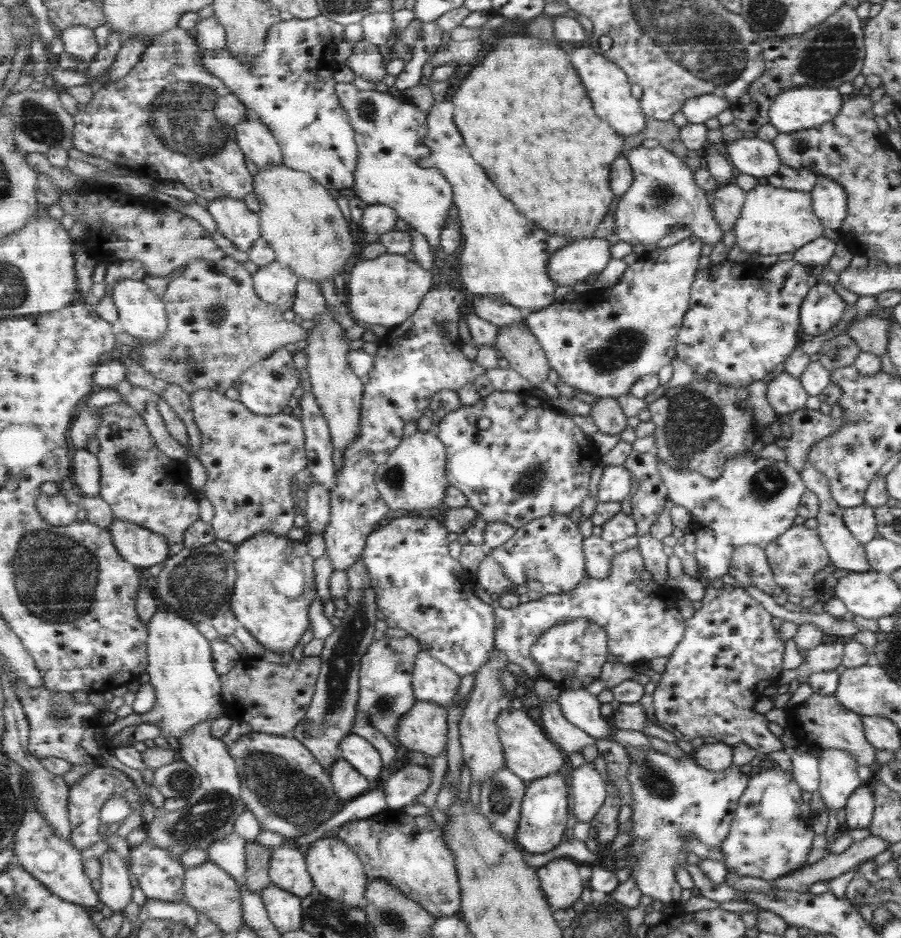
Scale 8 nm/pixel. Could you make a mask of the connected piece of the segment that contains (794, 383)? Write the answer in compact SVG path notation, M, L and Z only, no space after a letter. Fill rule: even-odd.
M785 370L772 376L766 388L767 402L780 416L797 412L806 407L809 394L802 386L800 379L790 376Z

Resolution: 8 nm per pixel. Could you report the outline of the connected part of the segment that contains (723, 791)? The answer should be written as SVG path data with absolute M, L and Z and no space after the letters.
M628 746L628 753L632 758L632 767L628 778L632 784L634 805L630 835L634 843L628 849L630 862L624 863L621 872L636 878L638 887L642 890L647 900L656 900L668 907L679 907L684 888L678 882L678 870L688 866L690 839L697 838L708 848L719 848L727 840L732 824L736 820L740 800L749 786L751 778L740 771L739 766L732 766L722 771L712 771L700 765L699 758L694 751L679 760L671 754L659 752L656 748L636 748Z

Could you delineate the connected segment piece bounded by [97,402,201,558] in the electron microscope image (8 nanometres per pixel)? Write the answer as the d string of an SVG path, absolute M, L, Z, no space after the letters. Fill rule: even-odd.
M131 404L108 405L103 414L105 420L98 432L101 447L97 454L102 469L101 496L112 505L120 520L136 522L166 535L173 551L171 558L177 556L187 548L188 529L201 519L201 495L188 481L187 464L166 456L158 448L147 421Z

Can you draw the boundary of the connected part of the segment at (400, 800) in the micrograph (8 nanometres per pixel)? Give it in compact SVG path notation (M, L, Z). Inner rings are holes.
M409 764L392 776L385 776L381 785L387 792L390 809L404 809L408 805L418 804L418 800L432 786L434 774L430 766Z

